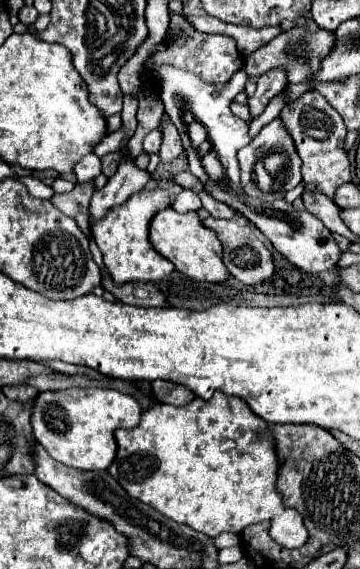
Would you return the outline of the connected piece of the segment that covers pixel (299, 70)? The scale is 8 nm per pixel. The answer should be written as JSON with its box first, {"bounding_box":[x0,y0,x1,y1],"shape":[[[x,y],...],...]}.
{"bounding_box":[245,23,333,83],"shape":[[[295,23],[295,27],[283,31],[279,37],[275,37],[273,41],[269,41],[269,45],[257,49],[255,53],[251,53],[249,57],[245,57],[245,73],[251,77],[259,77],[263,73],[267,73],[273,67],[285,67],[287,69],[287,81],[295,83],[295,81],[305,81],[309,77],[309,73],[315,73],[319,69],[321,59],[333,49],[333,33],[319,29],[317,33],[307,33],[305,29],[301,29],[301,23]]]}

